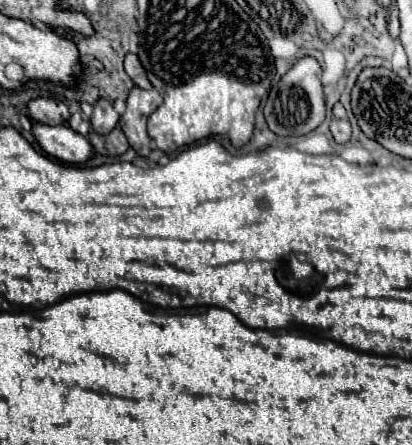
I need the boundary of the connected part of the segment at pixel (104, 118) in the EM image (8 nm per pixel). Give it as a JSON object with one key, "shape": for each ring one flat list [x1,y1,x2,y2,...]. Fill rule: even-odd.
{"shape":[[99,98,93,104,93,114,91,114,91,126,93,126,93,130,99,132,99,134,107,134,107,132,111,132,115,128,117,122,119,122,119,114,113,108,113,104,109,100]]}

